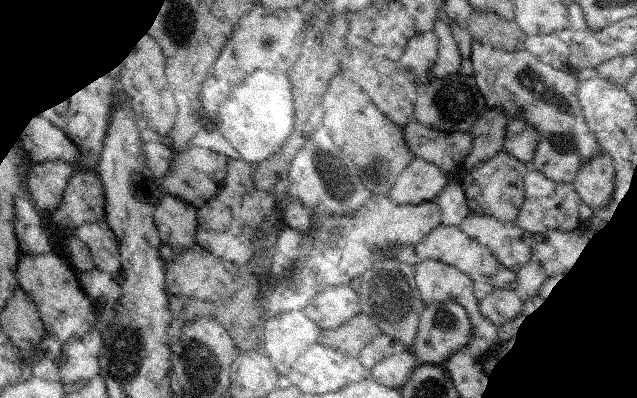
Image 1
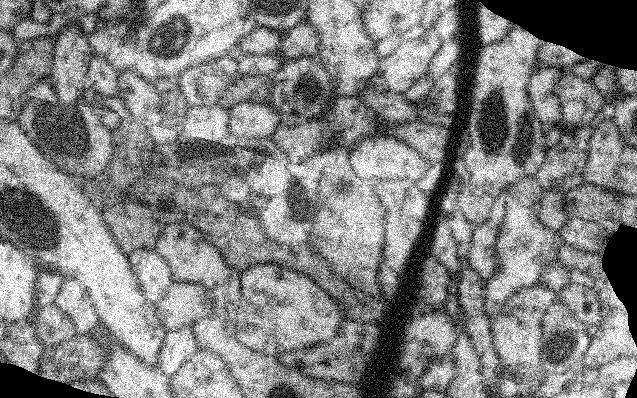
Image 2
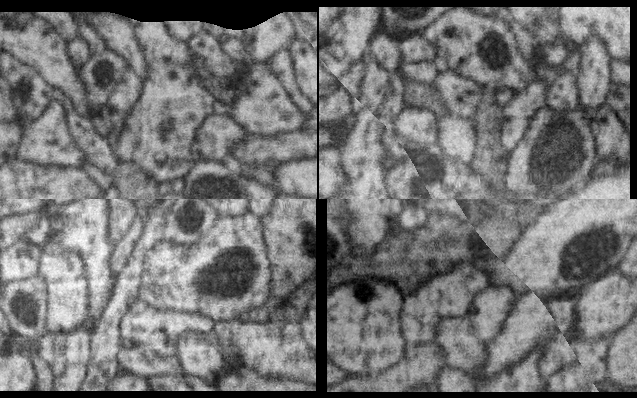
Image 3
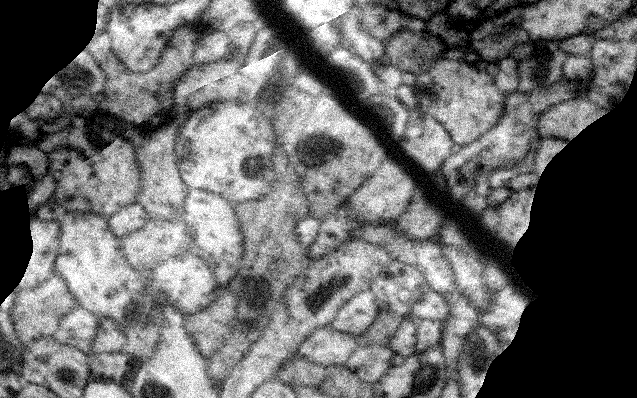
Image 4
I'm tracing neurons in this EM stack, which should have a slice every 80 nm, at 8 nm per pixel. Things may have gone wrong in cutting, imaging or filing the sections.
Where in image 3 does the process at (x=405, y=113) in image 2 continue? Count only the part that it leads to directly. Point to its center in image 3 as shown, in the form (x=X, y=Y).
(x=332, y=110)

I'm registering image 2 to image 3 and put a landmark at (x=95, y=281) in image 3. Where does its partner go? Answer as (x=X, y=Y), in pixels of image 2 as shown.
(x=493, y=304)

